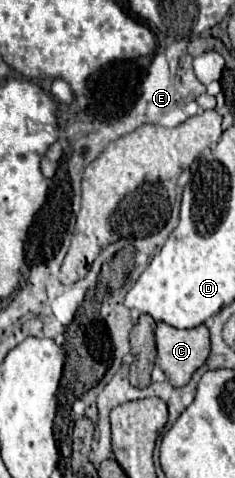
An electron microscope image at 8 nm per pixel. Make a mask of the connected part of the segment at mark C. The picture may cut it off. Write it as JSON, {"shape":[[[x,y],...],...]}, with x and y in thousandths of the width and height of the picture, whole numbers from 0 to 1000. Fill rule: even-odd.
{"shape":[[[672,674],[664,724],[672,762],[706,778],[732,808],[783,808],[885,749],[885,686],[860,678],[809,690],[757,690],[706,674]]]}

